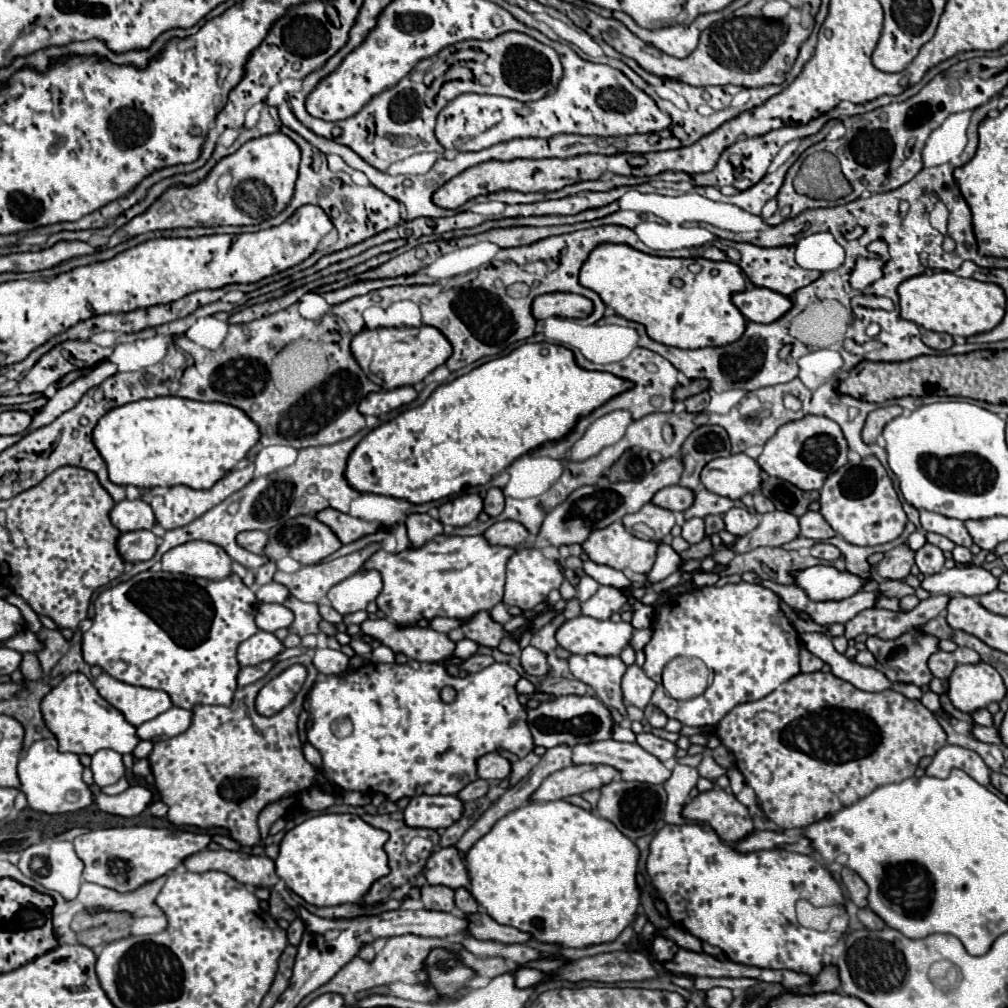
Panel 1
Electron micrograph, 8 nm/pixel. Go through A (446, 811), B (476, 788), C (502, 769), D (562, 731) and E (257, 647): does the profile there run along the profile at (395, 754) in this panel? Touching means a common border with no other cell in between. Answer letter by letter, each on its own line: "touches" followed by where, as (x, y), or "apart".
A: touches (434, 794)
B: touches (465, 786)
C: touches (480, 758)
D: touches (529, 727)
E: apart

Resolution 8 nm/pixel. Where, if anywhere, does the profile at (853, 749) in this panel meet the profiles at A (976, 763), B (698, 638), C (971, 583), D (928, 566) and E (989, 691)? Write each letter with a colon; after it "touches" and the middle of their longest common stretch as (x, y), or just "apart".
A: touches (939, 749)
B: touches (758, 698)
C: apart
D: apart
E: apart

